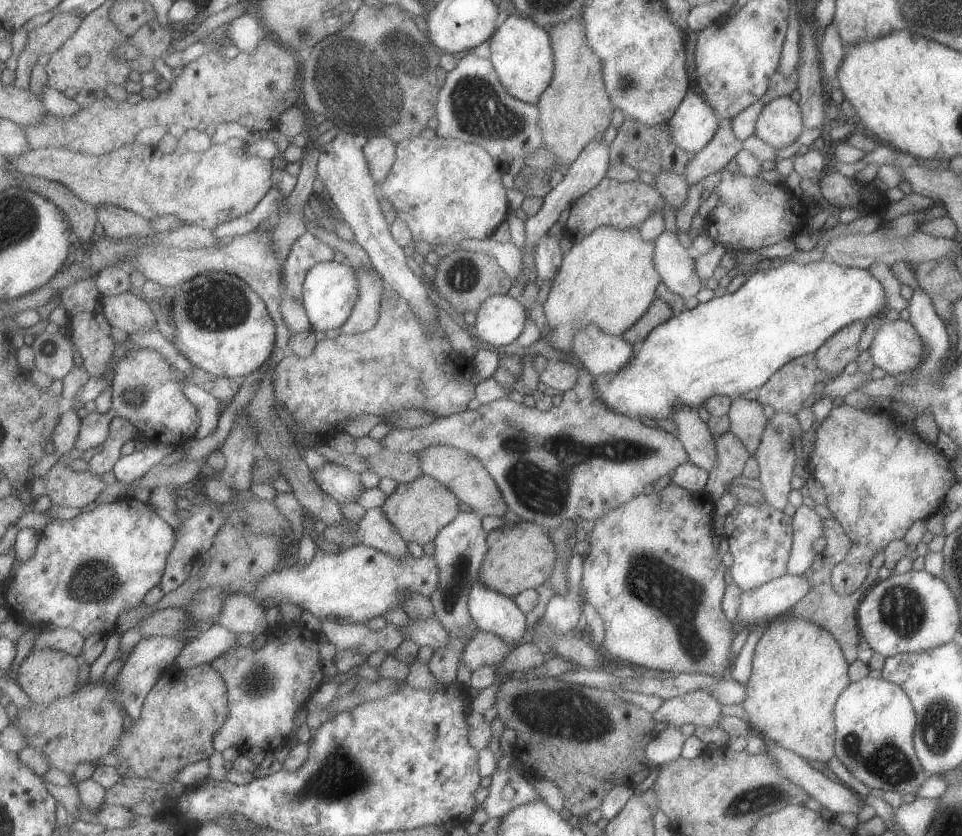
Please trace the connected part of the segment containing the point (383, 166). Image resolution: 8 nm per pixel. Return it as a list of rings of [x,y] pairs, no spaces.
[[[374,138],[366,146],[366,156],[374,173],[375,179],[379,183],[384,183],[393,171],[398,154],[398,146],[390,138]]]

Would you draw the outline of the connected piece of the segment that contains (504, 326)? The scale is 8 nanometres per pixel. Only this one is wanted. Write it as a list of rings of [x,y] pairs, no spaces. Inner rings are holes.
[[[490,297],[479,310],[476,326],[479,340],[494,346],[508,346],[524,334],[528,320],[530,316],[522,298]]]

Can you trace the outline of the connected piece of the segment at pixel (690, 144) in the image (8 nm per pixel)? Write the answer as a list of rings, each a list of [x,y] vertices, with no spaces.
[[[691,89],[668,121],[671,137],[681,149],[697,153],[712,140],[719,119],[707,100]]]

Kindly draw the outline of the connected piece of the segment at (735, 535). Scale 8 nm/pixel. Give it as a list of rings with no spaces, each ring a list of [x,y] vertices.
[[[738,503],[726,516],[723,538],[727,539],[734,560],[732,581],[742,591],[753,591],[786,574],[793,545],[793,517],[770,505]]]

